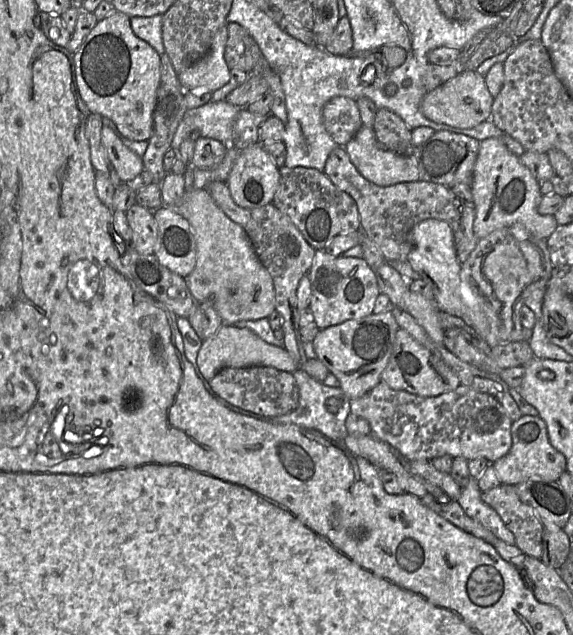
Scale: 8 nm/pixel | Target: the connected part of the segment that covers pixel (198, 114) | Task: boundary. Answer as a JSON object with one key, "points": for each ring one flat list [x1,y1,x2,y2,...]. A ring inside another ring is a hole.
{"points":[[223,100,187,109,175,131,171,147,177,150,189,136,211,138,231,146,234,122,242,108]]}

